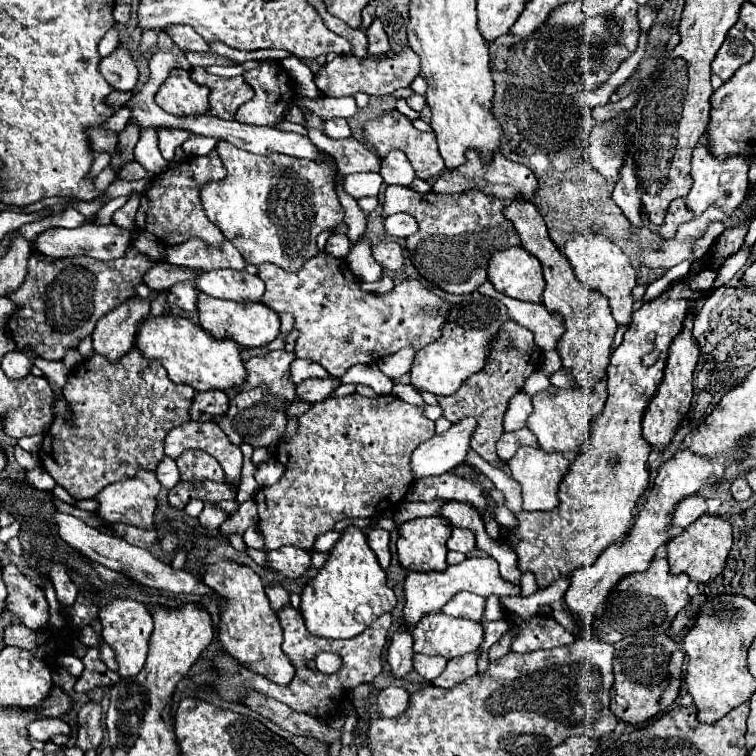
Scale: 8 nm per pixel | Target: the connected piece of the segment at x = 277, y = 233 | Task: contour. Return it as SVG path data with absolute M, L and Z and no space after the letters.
M218 142L216 152L220 154L226 178L220 182L206 182L200 188L202 206L222 234L230 238L230 242L240 250L246 262L250 264L262 264L262 262L274 262L276 266L282 266L284 270L298 270L306 260L318 254L316 248L316 236L324 230L334 230L342 218L344 210L336 196L336 162L334 156L320 150L320 160L306 160L306 158L294 158L288 154L266 154L258 156L246 150L240 150L228 142Z

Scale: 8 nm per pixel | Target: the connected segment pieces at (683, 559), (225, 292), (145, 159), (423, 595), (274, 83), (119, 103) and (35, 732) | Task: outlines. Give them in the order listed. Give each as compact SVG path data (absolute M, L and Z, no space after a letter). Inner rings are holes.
M702 514L696 522L692 522L680 536L672 538L666 544L670 572L688 574L692 582L710 582L714 580L726 566L728 552L732 548L732 526L728 520L716 514Z
M212 270L204 272L196 278L196 288L212 298L224 298L224 300L254 300L258 302L264 294L262 290L264 282L248 274L246 270Z
M156 130L140 132L140 140L136 144L134 156L146 168L148 178L154 178L156 174L162 174L168 168L168 162L162 158L160 148L158 148L158 132Z
M490 556L484 558L466 558L462 564L456 566L448 566L444 572L416 572L416 570L408 570L406 574L406 582L404 582L404 594L406 594L406 606L404 606L404 622L408 626L414 626L422 616L432 614L432 612L440 612L442 606L448 602L448 598L454 596L454 592L458 590L468 590L472 594L478 596L520 596L520 586L510 584L508 580L504 580L498 572L498 562Z
M266 62L256 70L248 70L244 78L252 84L256 94L250 102L240 106L236 120L242 124L274 126L274 122L286 114L294 98L292 78L278 62Z
M112 92L112 94L106 98L106 102L108 102L108 106L116 112L116 110L120 110L120 108L124 106L126 100L130 100L130 96L132 96L132 92Z
M42 718L42 720L34 722L32 728L30 728L30 736L34 740L40 740L40 742L46 742L52 736L58 736L58 734L72 734L70 724L66 724L62 718L54 718L54 720Z

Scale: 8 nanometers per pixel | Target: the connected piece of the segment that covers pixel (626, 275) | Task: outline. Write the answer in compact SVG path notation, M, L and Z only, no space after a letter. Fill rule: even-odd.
M580 232L574 238L570 238L564 248L564 256L570 260L572 268L576 270L576 276L588 290L600 290L612 308L612 314L618 324L628 324L632 316L632 288L636 286L636 270L630 266L628 256L602 232Z

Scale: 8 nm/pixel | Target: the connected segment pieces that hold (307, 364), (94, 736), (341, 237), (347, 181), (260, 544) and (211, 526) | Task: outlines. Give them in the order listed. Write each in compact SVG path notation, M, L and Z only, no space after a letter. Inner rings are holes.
M294 358L292 366L290 366L290 380L294 384L300 384L306 378L328 378L328 376L330 374L322 366L318 366L316 362L310 362L310 360Z
M88 702L78 712L78 736L76 736L76 748L82 752L90 748L98 748L102 742L102 706L96 702Z
M330 234L328 242L326 242L326 252L332 254L334 258L346 258L350 252L350 240L346 234Z
M360 172L344 178L344 190L356 200L362 196L376 196L382 186L382 176L378 172Z
M250 526L250 528L244 532L244 542L246 542L250 548L264 550L264 538L260 536L260 532L258 532L256 526Z
M204 502L204 510L198 516L200 524L208 530L218 530L224 520L228 520L228 512L220 510L214 502Z

